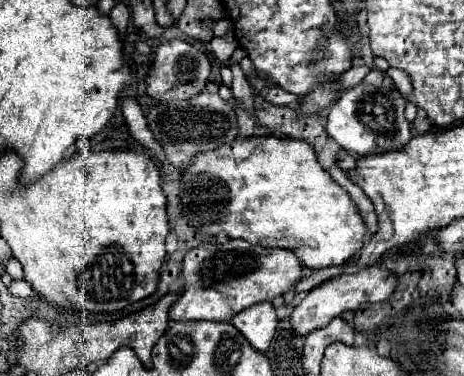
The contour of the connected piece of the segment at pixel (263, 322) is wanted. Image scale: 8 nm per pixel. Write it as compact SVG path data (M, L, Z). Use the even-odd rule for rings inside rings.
M271 302L267 304L255 304L255 308L247 308L247 312L241 312L231 320L231 324L249 340L249 344L265 354L269 350L269 344L275 336L277 328L277 314Z

